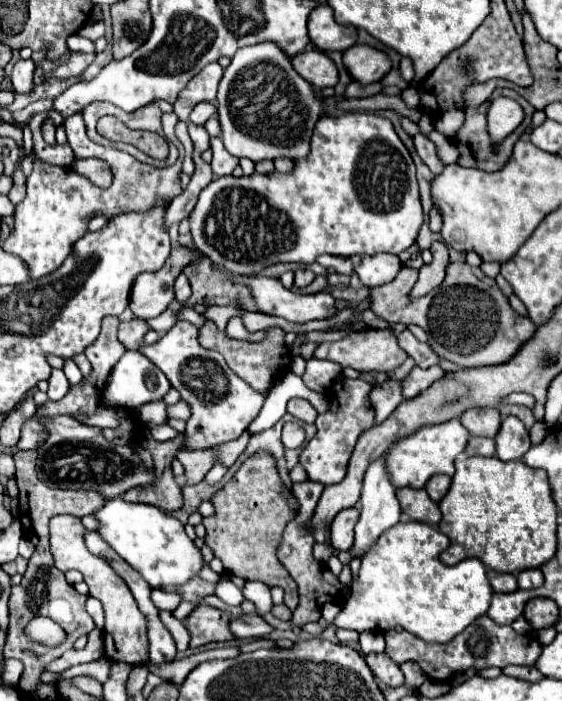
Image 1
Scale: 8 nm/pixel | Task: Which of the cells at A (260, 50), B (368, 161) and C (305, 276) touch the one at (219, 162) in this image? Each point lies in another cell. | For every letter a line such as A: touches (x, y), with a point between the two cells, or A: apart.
A: touches (226, 149)
B: touches (223, 175)
C: apart

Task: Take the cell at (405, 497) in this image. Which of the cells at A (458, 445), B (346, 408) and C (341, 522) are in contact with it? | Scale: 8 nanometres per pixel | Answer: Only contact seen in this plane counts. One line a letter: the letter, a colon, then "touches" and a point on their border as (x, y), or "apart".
A: touches (410, 487)
B: apart
C: apart

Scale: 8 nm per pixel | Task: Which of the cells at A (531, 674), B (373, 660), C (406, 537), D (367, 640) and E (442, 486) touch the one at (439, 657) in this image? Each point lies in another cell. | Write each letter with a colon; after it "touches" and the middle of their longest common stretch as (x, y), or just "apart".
A: touches (517, 665)
B: touches (390, 658)
C: touches (438, 642)
D: touches (384, 641)
E: apart

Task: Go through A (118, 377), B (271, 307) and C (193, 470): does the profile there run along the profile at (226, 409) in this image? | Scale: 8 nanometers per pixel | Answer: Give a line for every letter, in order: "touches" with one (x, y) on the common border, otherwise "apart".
A: touches (156, 367)
B: apart
C: touches (198, 449)

